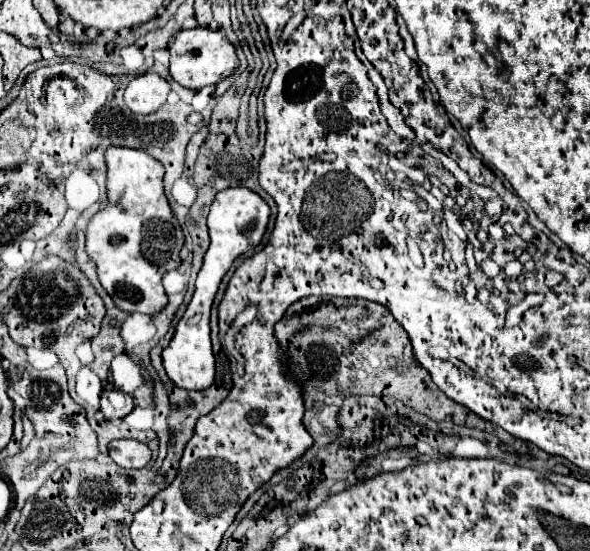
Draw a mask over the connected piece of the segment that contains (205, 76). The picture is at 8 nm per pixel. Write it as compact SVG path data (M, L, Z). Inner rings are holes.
M201 27L179 31L169 43L169 53L171 53L169 73L173 81L195 91L205 85L217 85L221 79L231 77L235 69L239 67L237 51L223 31L211 31L211 29L201 29Z

